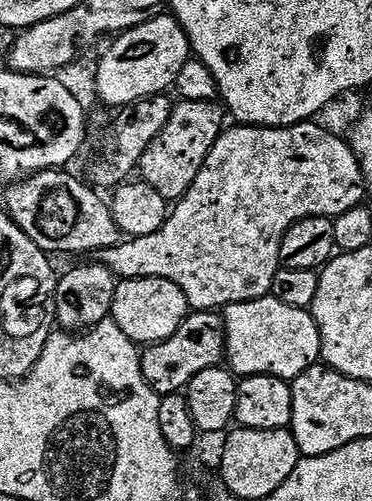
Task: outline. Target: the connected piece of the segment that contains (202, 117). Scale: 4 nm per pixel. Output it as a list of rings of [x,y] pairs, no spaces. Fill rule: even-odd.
[[[184,100],[172,108],[170,120],[163,126],[162,131],[139,158],[141,164],[140,178],[151,189],[158,191],[167,201],[180,201],[189,192],[197,174],[205,166],[205,158],[210,149],[221,136],[222,108],[217,103],[207,100]]]

